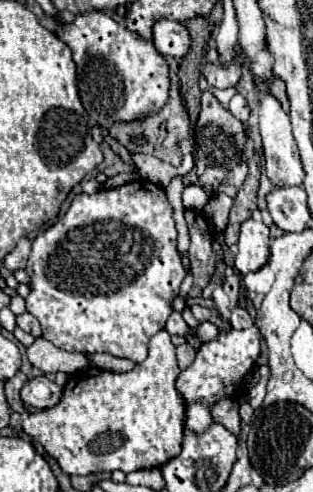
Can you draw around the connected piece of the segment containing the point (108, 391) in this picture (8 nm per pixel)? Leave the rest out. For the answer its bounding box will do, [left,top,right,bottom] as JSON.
[23,331,185,475]

